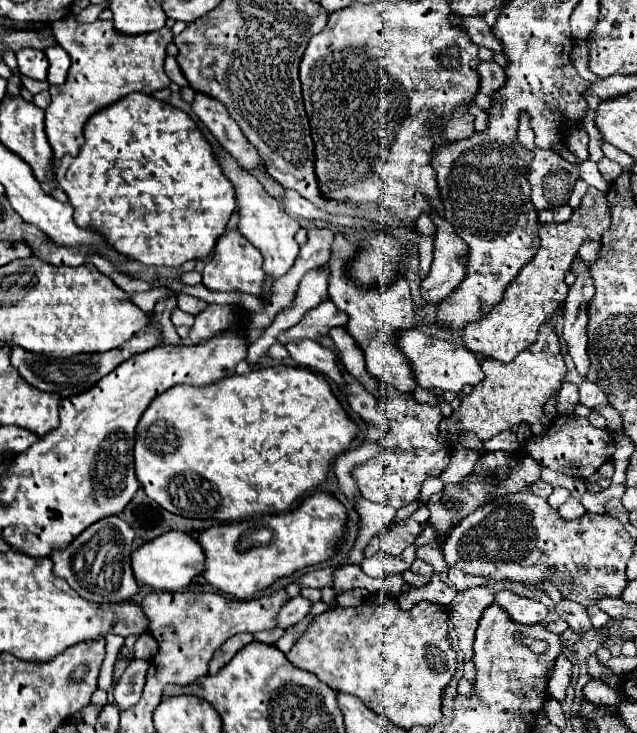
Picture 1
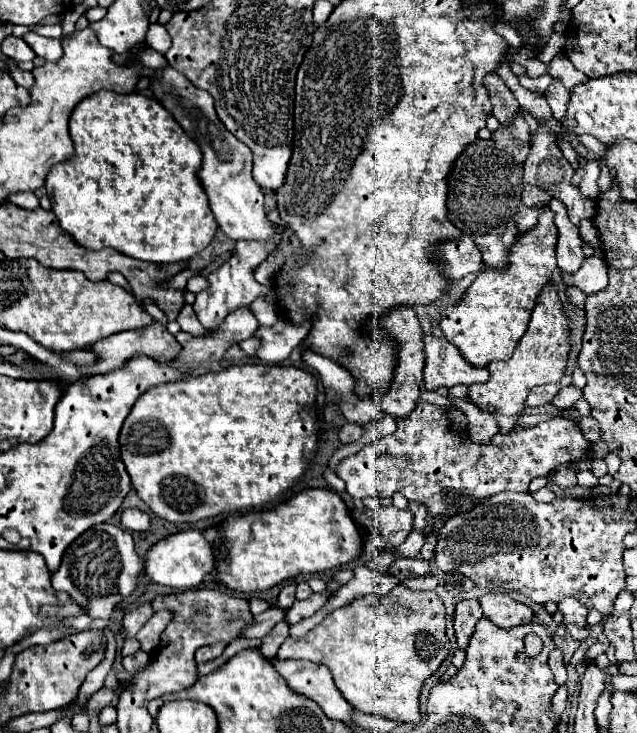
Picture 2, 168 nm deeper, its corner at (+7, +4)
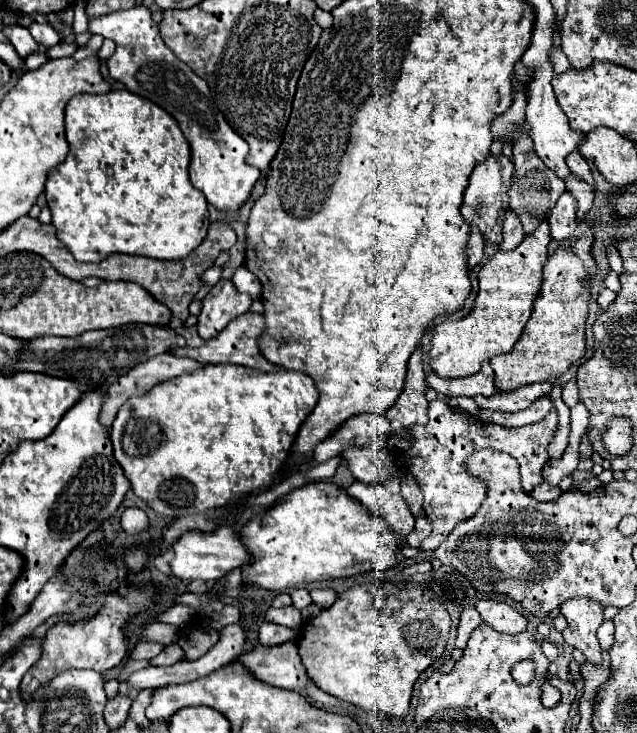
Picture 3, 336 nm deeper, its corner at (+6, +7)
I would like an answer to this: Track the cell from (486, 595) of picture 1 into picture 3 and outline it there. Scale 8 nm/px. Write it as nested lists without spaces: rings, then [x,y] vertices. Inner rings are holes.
[[[466,606],[466,610],[462,610],[462,616],[460,616],[460,624],[458,624],[458,638],[456,638],[456,646],[458,648],[464,648],[472,630],[482,624],[482,618],[476,610],[476,606]]]

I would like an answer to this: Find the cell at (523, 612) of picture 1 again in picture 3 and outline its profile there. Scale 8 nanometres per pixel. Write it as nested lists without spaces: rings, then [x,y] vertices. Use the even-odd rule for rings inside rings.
[[[480,600],[476,602],[476,610],[480,612],[482,620],[492,626],[498,632],[506,632],[506,634],[518,634],[524,632],[528,626],[528,620],[510,604],[506,602],[498,602],[498,600]]]

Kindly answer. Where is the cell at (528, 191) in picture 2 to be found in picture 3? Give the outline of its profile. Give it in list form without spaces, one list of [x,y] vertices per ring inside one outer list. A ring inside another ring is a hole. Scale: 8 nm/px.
[[[520,126],[510,132],[510,138],[514,140],[514,144],[512,144],[512,160],[514,160],[514,166],[516,166],[516,170],[512,174],[512,186],[510,186],[510,192],[508,192],[510,210],[514,210],[522,218],[526,234],[532,234],[536,230],[538,222],[546,220],[550,208],[554,208],[558,196],[566,190],[566,184],[552,170],[548,170],[542,164],[542,160],[534,154],[532,140],[520,130]]]

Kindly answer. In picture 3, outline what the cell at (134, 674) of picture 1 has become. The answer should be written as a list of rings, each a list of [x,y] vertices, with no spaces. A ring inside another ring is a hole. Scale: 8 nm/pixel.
[[[140,642],[134,646],[134,650],[130,652],[132,660],[150,660],[154,658],[164,646],[162,644],[154,644],[154,642]]]

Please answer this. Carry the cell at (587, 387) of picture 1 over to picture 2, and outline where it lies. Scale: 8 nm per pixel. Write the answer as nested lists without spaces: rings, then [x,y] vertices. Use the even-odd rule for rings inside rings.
[[[569,385],[569,387],[559,389],[559,393],[557,393],[557,397],[553,397],[551,405],[555,405],[557,409],[569,409],[581,395],[583,395],[581,389],[575,389],[573,385]]]

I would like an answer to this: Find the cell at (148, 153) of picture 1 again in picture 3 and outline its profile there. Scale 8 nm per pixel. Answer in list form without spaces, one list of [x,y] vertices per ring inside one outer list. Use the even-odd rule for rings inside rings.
[[[128,92],[78,94],[66,106],[68,158],[50,170],[46,200],[52,210],[56,238],[80,262],[100,262],[112,252],[134,254],[156,260],[182,260],[206,238],[210,226],[206,196],[188,178],[190,146],[178,122],[154,102]]]

